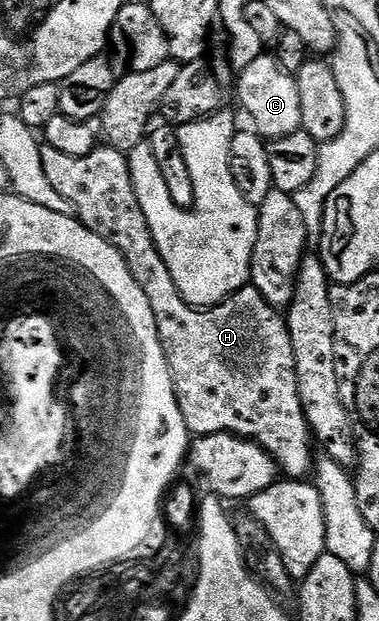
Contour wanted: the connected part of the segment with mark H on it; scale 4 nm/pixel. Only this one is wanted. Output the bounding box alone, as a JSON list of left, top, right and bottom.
[42,146,316,480]

